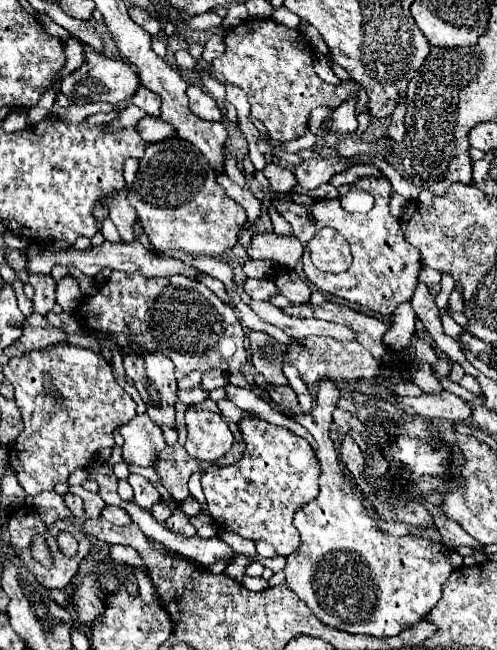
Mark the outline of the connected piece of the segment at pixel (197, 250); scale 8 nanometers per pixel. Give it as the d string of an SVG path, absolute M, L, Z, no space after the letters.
M178 136L146 146L136 180L126 192L158 256L166 250L184 250L192 256L218 256L238 242L238 228L246 222L242 206L230 200L224 188L218 186L216 174L202 152Z

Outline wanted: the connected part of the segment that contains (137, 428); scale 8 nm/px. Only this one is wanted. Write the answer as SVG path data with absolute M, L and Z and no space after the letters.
M142 414L132 418L126 426L122 426L120 434L124 438L122 446L124 462L154 468L160 450L166 448L162 430L146 414Z

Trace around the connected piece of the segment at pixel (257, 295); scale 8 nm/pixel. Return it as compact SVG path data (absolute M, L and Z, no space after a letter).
M248 278L248 280L244 280L242 290L246 296L250 296L254 300L268 300L272 294L278 294L278 290L270 278L262 278L262 280Z

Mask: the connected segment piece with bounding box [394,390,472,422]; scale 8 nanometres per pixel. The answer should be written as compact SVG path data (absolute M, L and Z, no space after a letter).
M442 390L440 394L422 394L418 398L410 398L410 396L396 396L398 404L410 406L416 414L424 416L424 418L444 418L450 422L462 422L470 416L470 406L466 404L466 400L458 398L452 392Z

